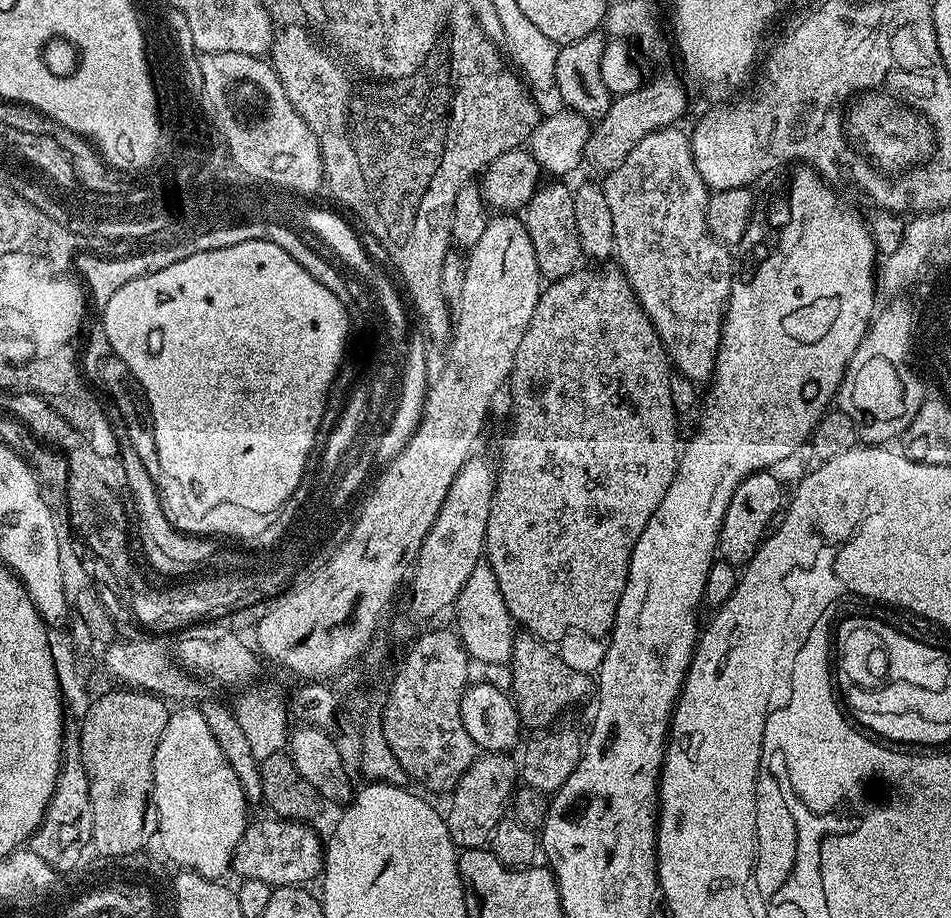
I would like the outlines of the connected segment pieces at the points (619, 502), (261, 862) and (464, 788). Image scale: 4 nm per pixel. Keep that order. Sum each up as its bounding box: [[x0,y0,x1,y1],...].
[[483,266,678,642],[231,818,325,888],[446,752,518,849]]

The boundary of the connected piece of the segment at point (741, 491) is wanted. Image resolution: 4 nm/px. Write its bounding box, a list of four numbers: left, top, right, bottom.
[718,470,785,565]

